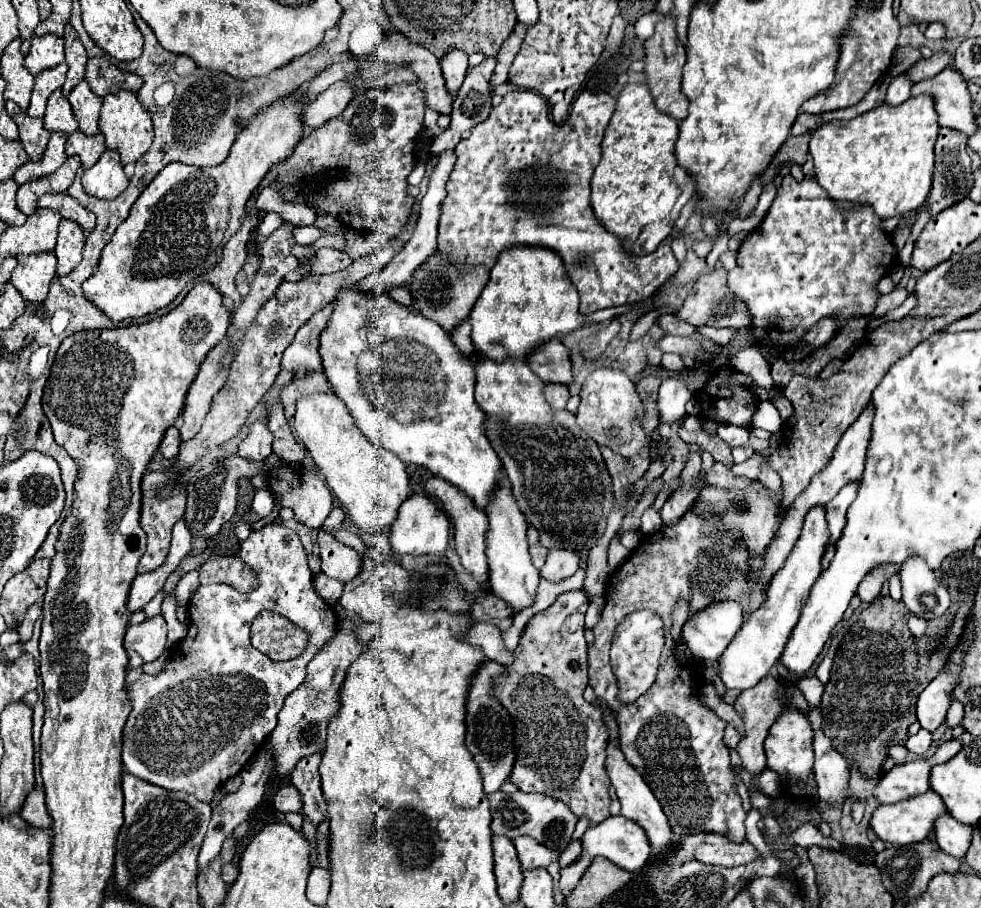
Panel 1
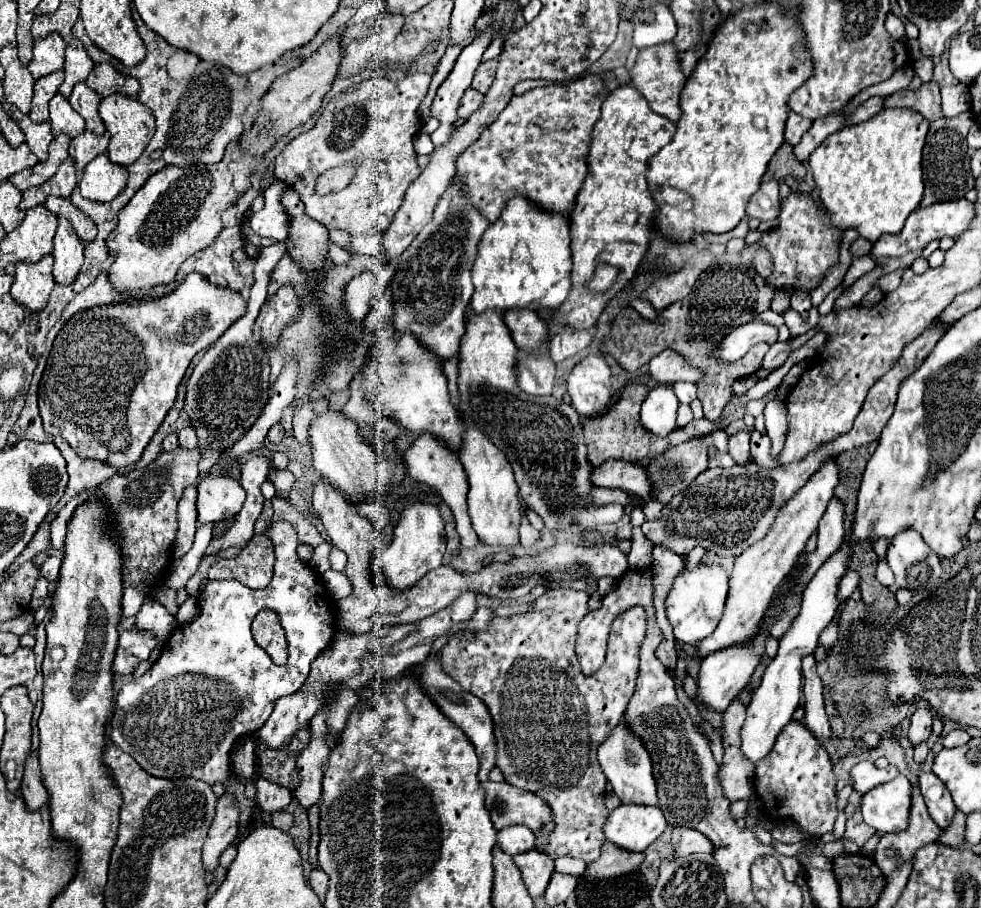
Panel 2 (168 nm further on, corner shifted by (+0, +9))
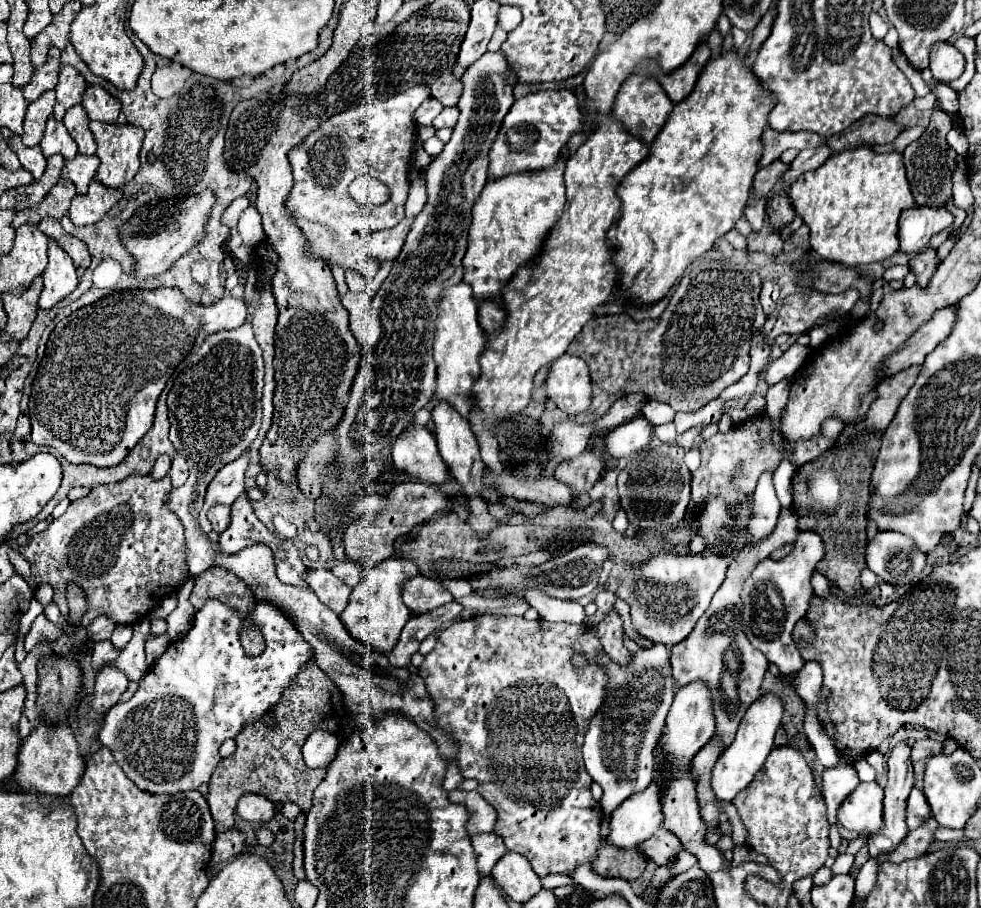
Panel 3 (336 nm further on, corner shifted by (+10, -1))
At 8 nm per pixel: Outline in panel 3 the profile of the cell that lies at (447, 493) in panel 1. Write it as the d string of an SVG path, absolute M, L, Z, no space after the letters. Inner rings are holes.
M407 425L393 443L391 457L401 473L431 485L443 485L447 481L447 465L443 463L435 437L427 427Z

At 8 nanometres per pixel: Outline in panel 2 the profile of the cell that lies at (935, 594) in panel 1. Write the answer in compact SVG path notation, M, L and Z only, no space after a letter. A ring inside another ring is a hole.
M903 531L891 539L887 563L901 589L925 591L941 583L941 561L917 531Z

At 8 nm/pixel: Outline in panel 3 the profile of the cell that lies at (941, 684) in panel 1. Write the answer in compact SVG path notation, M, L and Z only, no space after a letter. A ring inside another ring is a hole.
M899 743L893 747L893 751L889 753L887 759L887 785L885 785L885 797L883 797L883 827L875 833L869 835L869 855L877 857L879 853L891 853L899 843L901 837L905 837L905 833L909 831L905 827L905 801L909 797L909 791L913 789L913 763L909 759L909 745L907 743Z

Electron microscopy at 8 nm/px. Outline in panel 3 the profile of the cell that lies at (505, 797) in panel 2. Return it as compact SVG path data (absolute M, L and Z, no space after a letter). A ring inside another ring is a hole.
M453 789L453 791L449 793L449 801L459 803L459 805L463 805L463 807L469 811L467 831L469 831L471 835L493 829L497 815L495 815L493 807L489 807L489 803L487 803L477 791Z

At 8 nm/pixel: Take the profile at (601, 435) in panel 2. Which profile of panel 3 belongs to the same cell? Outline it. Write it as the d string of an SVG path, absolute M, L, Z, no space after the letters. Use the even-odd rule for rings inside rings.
M587 449L581 457L575 457L573 461L561 463L555 469L553 477L557 481L569 485L573 497L581 497L581 495L589 493L591 487L597 483L603 467L605 467L603 457L597 455L595 451Z

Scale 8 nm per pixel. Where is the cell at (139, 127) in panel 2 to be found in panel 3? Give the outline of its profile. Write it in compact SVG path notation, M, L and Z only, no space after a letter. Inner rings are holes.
M91 121L91 131L97 143L97 157L101 159L101 165L97 169L97 181L103 183L105 187L119 189L127 185L135 173L139 171L139 151L143 145L143 129L133 127L133 125L107 125L99 121Z

